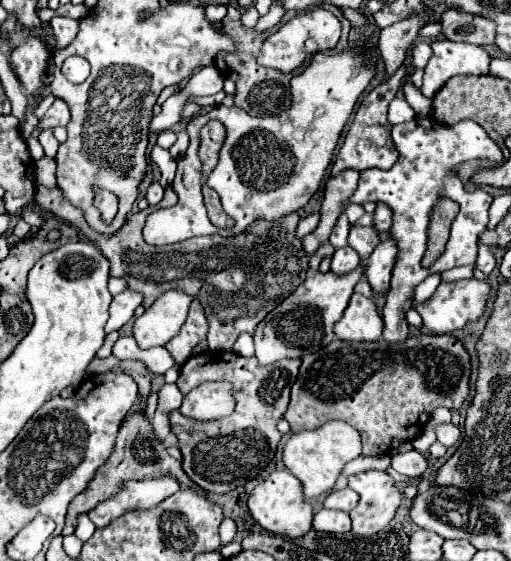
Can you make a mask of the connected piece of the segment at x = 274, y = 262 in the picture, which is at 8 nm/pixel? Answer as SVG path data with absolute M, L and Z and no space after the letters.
M38 186L34 204L80 230L90 242L96 242L96 246L110 262L110 276L124 278L128 290L140 292L144 296L144 306L150 306L162 292L170 290L170 286L182 288L194 298L200 298L210 322L210 350L232 350L236 338L242 332L252 334L256 326L266 318L266 314L276 308L276 304L280 304L284 296L290 296L294 288L302 284L308 272L308 256L302 248L302 240L296 238L296 224L300 222L298 212L290 212L288 216L282 216L276 222L256 220L256 224L252 224L248 232L242 232L240 236L232 238L216 234L168 246L150 246L142 238L142 228L146 224L148 214L154 212L156 206L150 206L148 210L128 218L116 236L102 236L88 228L80 208L72 206L58 188L50 190Z

